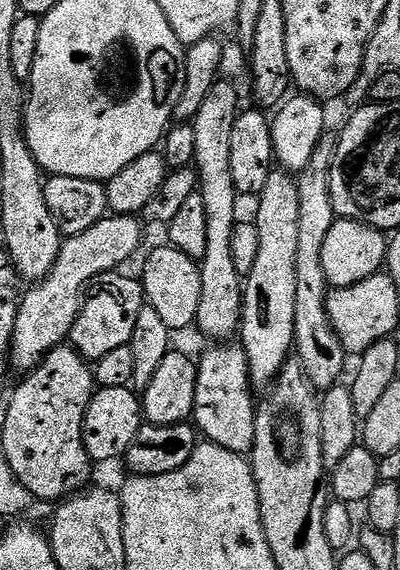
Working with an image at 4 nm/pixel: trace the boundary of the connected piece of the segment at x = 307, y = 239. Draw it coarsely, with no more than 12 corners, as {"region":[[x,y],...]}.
{"region":[[322,137],[296,178],[296,358],[318,391],[342,380],[347,354],[325,296],[323,239],[335,220]]}

